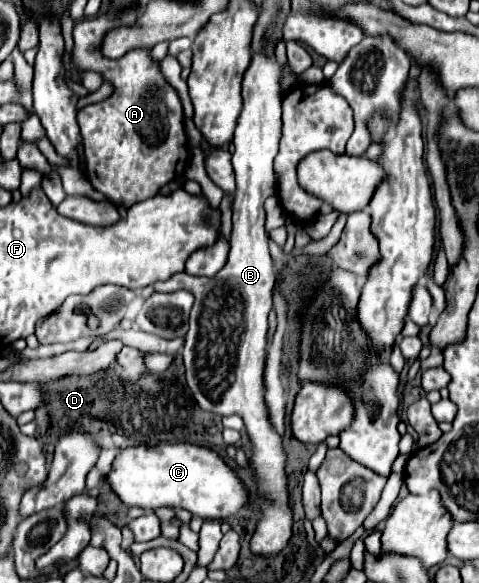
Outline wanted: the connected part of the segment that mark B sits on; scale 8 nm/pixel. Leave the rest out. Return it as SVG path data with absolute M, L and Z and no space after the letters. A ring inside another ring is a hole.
M253 52L251 64L245 70L243 76L243 110L239 116L239 124L235 128L233 138L233 170L237 178L237 192L235 192L235 204L233 204L233 236L231 236L231 250L227 264L213 276L213 278L197 278L189 276L185 272L173 274L165 282L157 282L157 292L175 292L179 288L189 290L195 296L197 310L205 312L209 310L209 318L197 318L197 326L189 326L189 332L185 336L183 346L183 364L185 364L185 376L187 384L197 400L197 404L207 410L221 416L239 414L245 422L245 430L253 442L253 464L259 476L259 506L261 506L261 520L257 524L257 530L251 538L251 550L253 554L277 554L285 548L285 544L291 538L291 510L289 510L289 496L287 496L287 476L285 476L285 452L281 448L281 436L273 432L267 408L263 400L263 368L265 368L265 346L267 346L267 316L273 308L273 286L275 286L275 274L273 274L273 260L267 246L267 230L265 230L265 210L263 202L273 194L275 174L273 174L273 158L279 152L279 140L281 140L281 76L291 74L299 84L301 82L323 82L323 74L319 66L309 66L305 72L295 74L291 66L281 66L275 56L269 56L265 52Z

